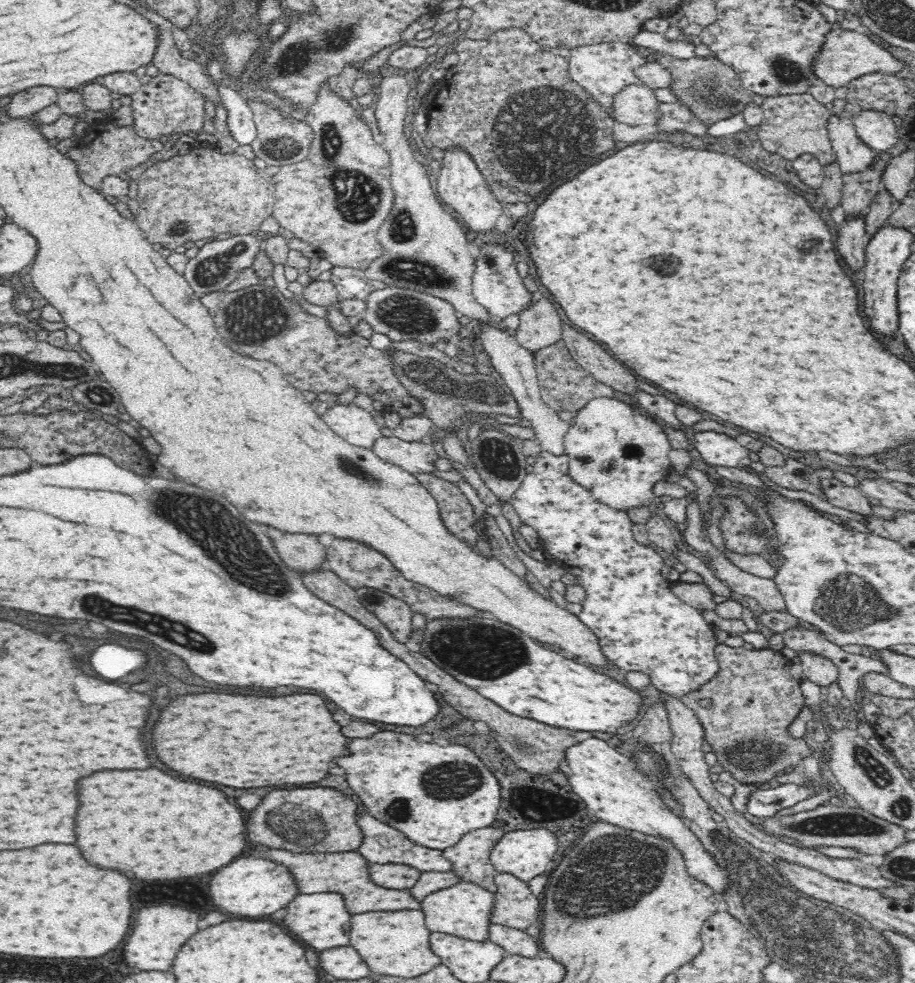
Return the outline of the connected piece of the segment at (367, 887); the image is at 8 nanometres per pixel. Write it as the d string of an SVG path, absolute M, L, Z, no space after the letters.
M268 850L266 858L284 864L294 874L298 888L302 894L318 894L318 892L338 892L346 900L346 908L352 914L362 912L388 912L388 910L422 910L422 904L410 894L410 890L386 890L378 888L370 880L368 862L358 852L340 852L340 854L292 854L286 850Z

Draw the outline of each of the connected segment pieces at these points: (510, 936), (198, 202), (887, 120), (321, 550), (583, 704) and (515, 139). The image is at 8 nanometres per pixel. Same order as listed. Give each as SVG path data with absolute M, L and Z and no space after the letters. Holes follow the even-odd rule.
M494 923L490 925L488 935L488 940L502 946L508 954L519 954L519 956L528 958L538 956L538 952L540 952L538 938L532 937L524 930Z
M204 146L192 150L194 152L190 154L175 155L155 163L139 174L136 199L140 207L134 220L148 241L174 250L188 241L210 239L219 234L260 234L262 222L273 215L274 185L271 176L256 167L253 160L235 152L220 153Z
M857 109L849 114L857 135L877 152L890 151L898 142L897 127L892 117L878 110Z
M268 528L268 534L280 554L280 558L292 568L292 570L312 572L316 568L322 567L321 565L326 560L326 549L320 542L318 542L318 536L310 536L310 534L286 534L286 532L280 532L280 530L274 530L274 528Z
M482 614L470 616L470 618L466 618L465 616L464 618L450 618L449 616L442 616L442 618L434 618L432 620L428 619L419 645L421 646L420 652L424 656L427 656L434 664L436 664L436 666L440 666L442 670L450 672L450 674L452 674L458 682L462 682L462 684L473 688L473 690L476 690L481 696L484 696L485 698L488 698L488 700L496 703L498 706L501 706L503 710L506 710L506 713L510 712L512 715L516 714L516 716L520 716L520 718L532 718L533 721L538 721L559 729L568 729L573 732L574 730L584 730L584 732L589 733L598 731L606 732L607 730L610 730L610 728L617 729L636 718L638 708L640 708L640 705L643 702L642 696L639 694L640 692L636 692L630 687L620 684L620 682L614 682L612 677L604 675L604 673L600 673L600 671L598 672L594 669L590 669L590 667L584 665L582 662L578 663L572 659L567 659L560 655L560 653L547 649L534 639L528 637L526 633L523 633L509 624L500 622L500 620L494 620L494 618L484 618Z
M520 27L502 29L482 40L463 36L455 52L459 61L446 70L440 90L428 107L425 146L430 149L436 146L443 151L450 146L461 146L474 159L492 194L504 206L530 202L542 192L550 192L586 166L592 166L612 148L614 119L606 113L606 108L572 80L567 57L545 51ZM536 136L546 136L546 140L536 146Z

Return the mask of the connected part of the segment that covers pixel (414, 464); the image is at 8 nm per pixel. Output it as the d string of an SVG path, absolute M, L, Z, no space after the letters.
M381 435L371 448L382 460L402 467L410 474L431 473L432 463L437 458L432 443L421 443L420 440L406 441L397 436Z

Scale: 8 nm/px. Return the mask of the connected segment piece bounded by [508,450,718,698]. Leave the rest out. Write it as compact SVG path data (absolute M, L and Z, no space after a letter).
M545 450L540 451L536 456L533 465L532 472L526 474L522 485L518 487L518 490L514 492L512 498L508 501L514 507L516 514L520 520L520 524L527 524L538 534L540 544L538 550L544 554L549 554L549 562L556 564L556 566L564 570L564 574L571 574L577 580L578 585L584 587L584 600L580 602L582 610L577 617L584 623L592 632L598 637L602 652L608 660L611 660L617 668L624 670L625 672L640 671L645 672L652 681L652 685L658 689L662 694L667 693L668 695L682 698L686 694L698 691L698 688L706 685L710 678L716 676L718 672L718 661L716 661L716 655L714 655L714 646L716 646L716 638L714 638L714 627L710 623L706 623L706 620L702 617L702 612L698 609L691 607L688 603L680 600L674 593L671 587L670 581L664 578L664 575L660 572L664 562L662 556L649 546L644 546L642 542L637 542L630 531L632 522L628 517L626 510L618 510L612 508L607 504L603 504L599 500L596 500L591 491L582 485L578 485L576 481L571 478L569 473L569 458L566 454L560 454L560 456L546 452Z

